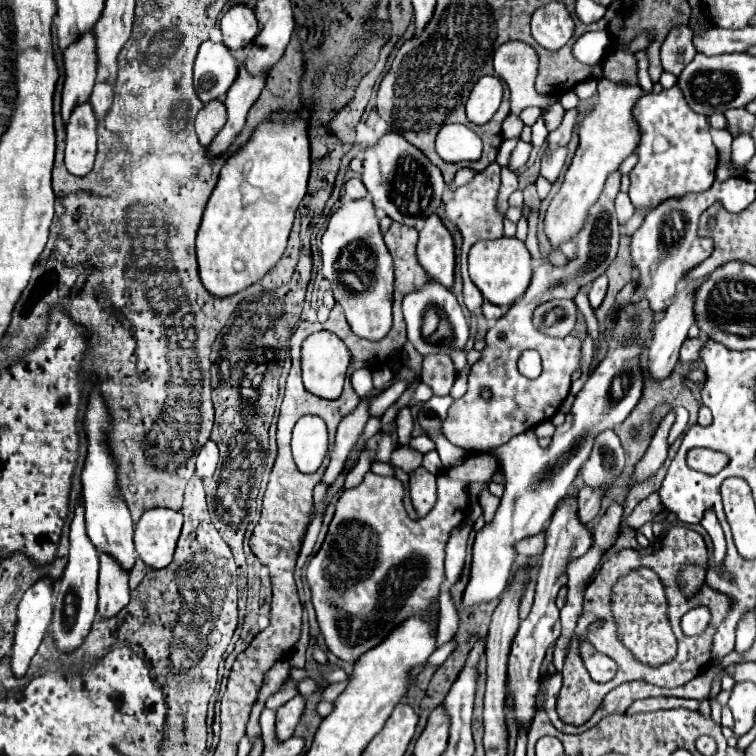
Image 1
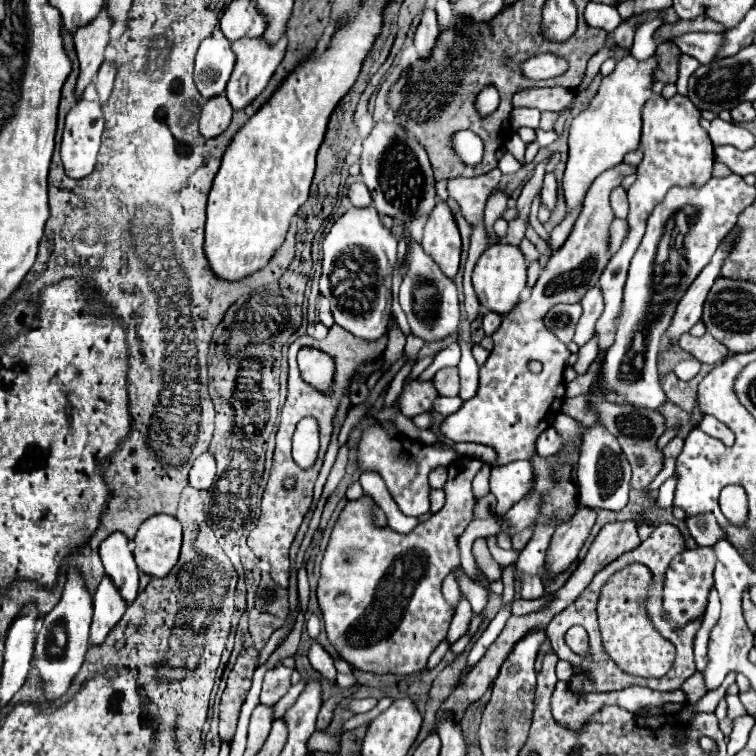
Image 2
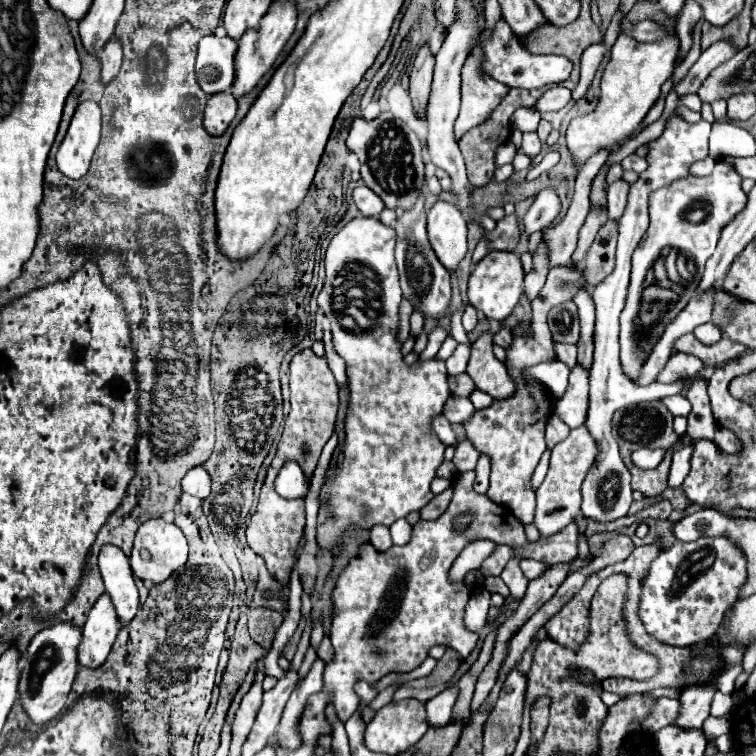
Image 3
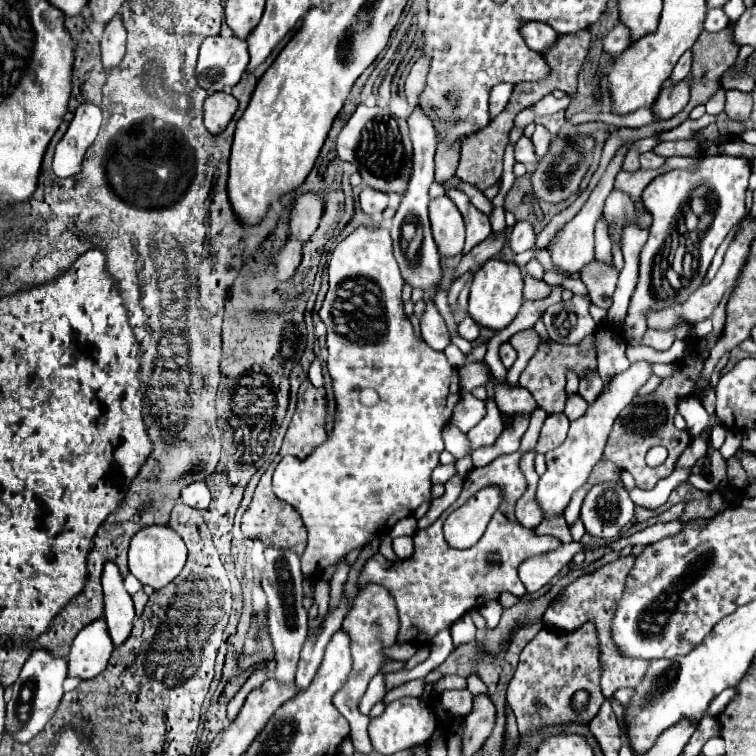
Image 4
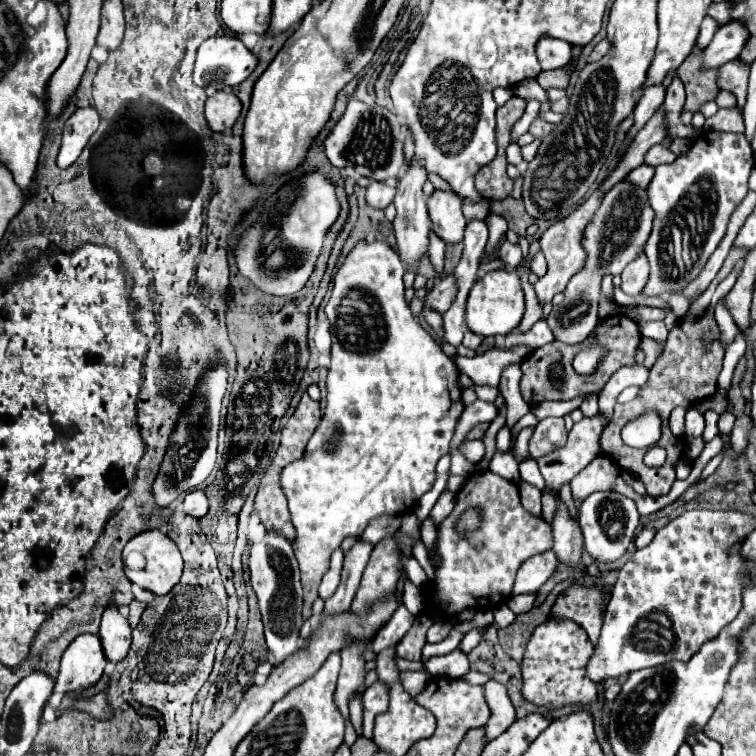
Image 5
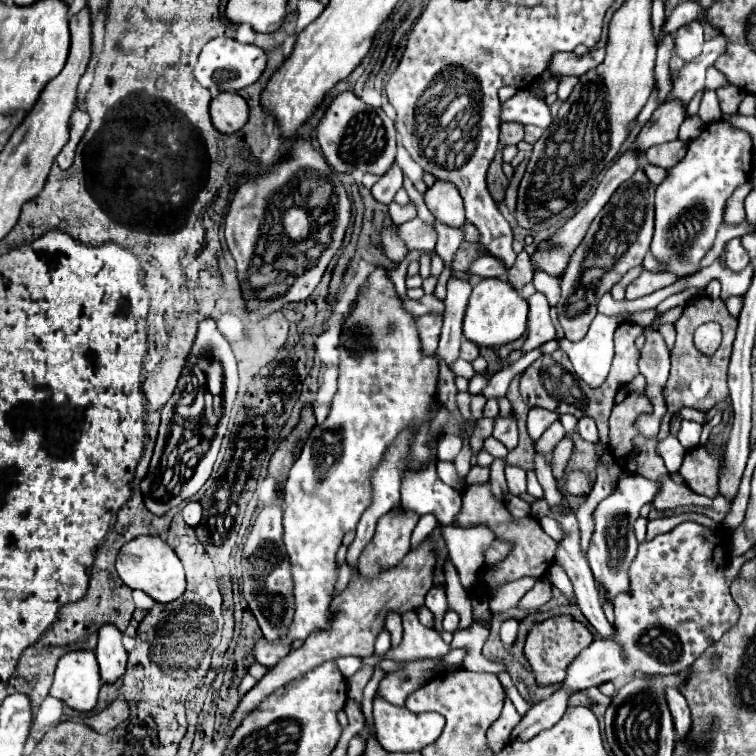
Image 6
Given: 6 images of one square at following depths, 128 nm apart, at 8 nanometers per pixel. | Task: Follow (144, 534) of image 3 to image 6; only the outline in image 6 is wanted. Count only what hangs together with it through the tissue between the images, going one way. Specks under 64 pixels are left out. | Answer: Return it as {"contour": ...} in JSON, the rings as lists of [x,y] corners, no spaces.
{"contour":[[[138,536],[136,540],[124,544],[124,548],[120,550],[120,556],[116,560],[116,570],[128,588],[142,590],[160,604],[174,602],[186,590],[186,578],[184,578],[184,568],[182,568],[180,558],[158,536]]]}

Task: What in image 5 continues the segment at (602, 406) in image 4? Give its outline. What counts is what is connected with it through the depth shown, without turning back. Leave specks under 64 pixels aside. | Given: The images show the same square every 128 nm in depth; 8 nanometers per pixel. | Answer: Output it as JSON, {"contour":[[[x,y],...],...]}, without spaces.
{"contour":[[[598,414],[592,420],[582,418],[568,434],[566,446],[538,458],[538,468],[546,480],[546,488],[560,490],[564,482],[570,482],[580,470],[584,470],[598,454],[600,432],[604,430],[604,418]]]}

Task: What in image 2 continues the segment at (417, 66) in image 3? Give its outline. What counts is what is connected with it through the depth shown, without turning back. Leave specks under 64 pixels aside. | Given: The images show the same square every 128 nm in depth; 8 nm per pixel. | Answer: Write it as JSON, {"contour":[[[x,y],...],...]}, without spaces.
{"contour":[[[426,8],[422,12],[422,22],[414,36],[414,46],[422,60],[430,58],[432,48],[438,42],[438,34],[440,34],[440,30],[438,30],[438,22],[436,22],[436,12],[434,12],[434,8]]]}

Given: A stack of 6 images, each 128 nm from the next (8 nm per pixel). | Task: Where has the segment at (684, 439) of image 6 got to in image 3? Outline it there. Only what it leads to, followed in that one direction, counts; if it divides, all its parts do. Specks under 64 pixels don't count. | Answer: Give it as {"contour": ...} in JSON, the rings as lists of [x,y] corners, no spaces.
{"contour":[[[668,396],[668,398],[662,398],[662,402],[674,416],[688,416],[692,410],[690,402],[684,396]]]}

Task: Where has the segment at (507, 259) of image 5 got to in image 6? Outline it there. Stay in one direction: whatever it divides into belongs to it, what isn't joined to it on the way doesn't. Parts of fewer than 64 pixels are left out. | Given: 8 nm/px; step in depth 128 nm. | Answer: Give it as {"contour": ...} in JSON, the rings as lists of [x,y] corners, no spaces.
{"contour":[[[480,256],[478,260],[472,262],[472,266],[466,270],[466,276],[462,276],[462,280],[470,282],[472,278],[502,278],[506,276],[506,268],[504,264],[500,264],[500,260],[492,260],[492,256]]]}

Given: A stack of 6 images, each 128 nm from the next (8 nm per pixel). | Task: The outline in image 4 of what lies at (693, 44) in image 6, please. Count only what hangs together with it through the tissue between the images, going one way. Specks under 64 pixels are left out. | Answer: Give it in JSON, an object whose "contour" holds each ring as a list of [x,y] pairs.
{"contour":[[[714,8],[708,12],[708,18],[704,22],[704,30],[706,32],[720,32],[728,26],[728,18],[726,14],[722,12],[722,8]]]}

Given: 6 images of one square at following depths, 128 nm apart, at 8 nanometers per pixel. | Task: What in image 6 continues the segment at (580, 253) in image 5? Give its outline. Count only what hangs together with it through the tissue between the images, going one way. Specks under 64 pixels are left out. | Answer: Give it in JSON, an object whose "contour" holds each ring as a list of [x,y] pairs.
{"contour":[[[536,292],[530,300],[528,300],[528,306],[530,306],[530,312],[528,312],[528,336],[520,348],[522,354],[534,350],[534,348],[540,348],[542,344],[550,342],[556,338],[556,332],[554,332],[554,326],[552,326],[552,320],[550,320],[550,306],[544,298],[544,294]]]}

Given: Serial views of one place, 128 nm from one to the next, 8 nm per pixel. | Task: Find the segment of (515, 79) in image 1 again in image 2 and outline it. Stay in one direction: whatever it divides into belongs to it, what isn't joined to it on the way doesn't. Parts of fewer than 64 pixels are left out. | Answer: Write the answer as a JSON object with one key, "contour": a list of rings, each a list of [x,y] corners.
{"contour":[[[530,88],[514,96],[514,106],[536,108],[540,112],[562,112],[572,100],[574,92],[568,88]]]}

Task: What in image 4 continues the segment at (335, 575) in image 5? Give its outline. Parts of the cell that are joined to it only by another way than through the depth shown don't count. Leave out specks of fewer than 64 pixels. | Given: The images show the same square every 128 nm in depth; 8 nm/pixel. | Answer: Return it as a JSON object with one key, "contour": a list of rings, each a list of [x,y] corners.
{"contour":[[[320,580],[316,584],[316,590],[314,590],[314,600],[318,604],[318,616],[310,622],[311,627],[309,628],[308,634],[316,631],[316,628],[322,623],[324,612],[328,608],[328,602],[330,602],[330,582],[326,580]]]}

